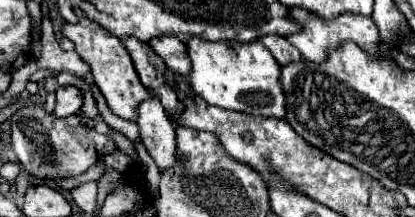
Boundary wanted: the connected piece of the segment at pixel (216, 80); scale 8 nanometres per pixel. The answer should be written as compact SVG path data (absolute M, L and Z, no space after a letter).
M192 38L188 44L192 60L190 86L196 96L212 106L260 116L284 120L284 90L280 86L280 64L272 58L270 50L258 40L252 44L228 44L228 42L204 42Z

